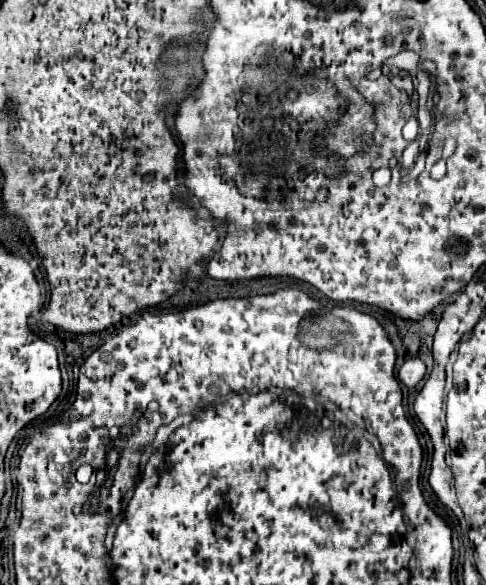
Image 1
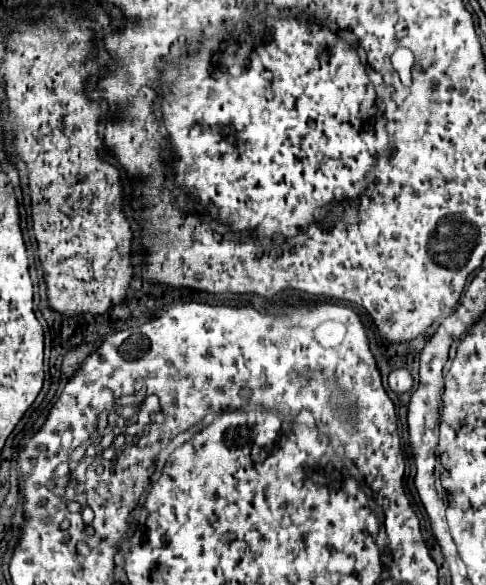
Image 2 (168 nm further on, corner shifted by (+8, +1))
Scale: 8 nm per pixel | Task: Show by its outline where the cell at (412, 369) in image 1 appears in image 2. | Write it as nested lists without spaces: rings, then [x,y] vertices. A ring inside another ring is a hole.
[[[401,368],[401,370],[393,370],[393,372],[389,374],[389,388],[391,388],[395,394],[403,394],[403,392],[407,392],[411,386],[413,386],[413,378],[411,378],[409,370]]]

